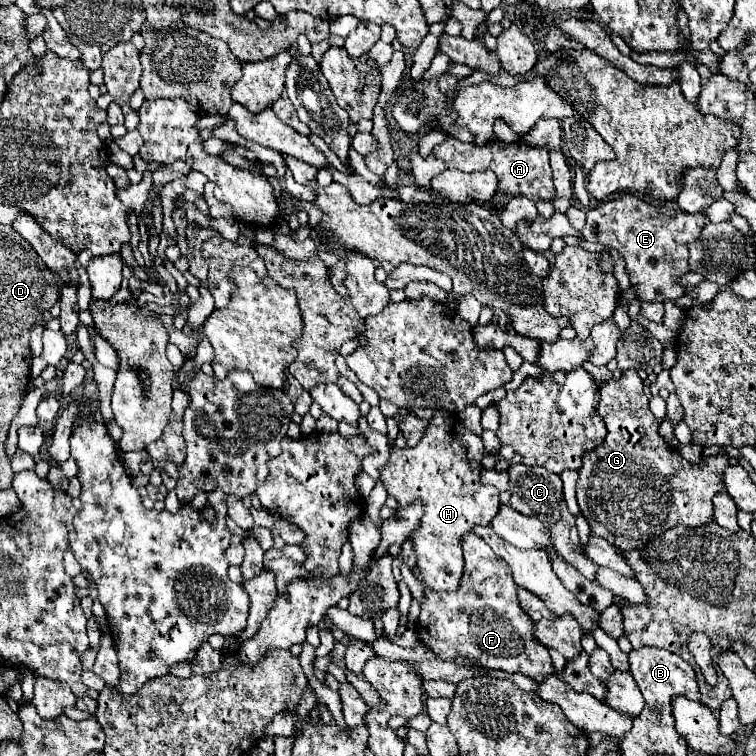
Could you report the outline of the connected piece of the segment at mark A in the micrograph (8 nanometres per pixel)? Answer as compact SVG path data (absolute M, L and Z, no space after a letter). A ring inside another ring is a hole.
M448 137L444 143L436 145L432 153L438 159L442 159L450 169L458 169L458 171L490 169L498 177L498 191L494 195L494 205L498 211L502 211L504 205L514 195L526 195L532 201L554 199L554 183L552 183L552 171L550 171L546 149L530 147L526 143L504 143L498 139L488 141L486 145L474 145L474 143L462 143L454 137Z

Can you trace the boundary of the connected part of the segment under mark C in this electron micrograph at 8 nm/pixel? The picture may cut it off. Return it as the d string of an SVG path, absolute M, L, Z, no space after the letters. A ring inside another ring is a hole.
M522 463L512 465L510 469L510 491L512 491L512 499L510 505L528 517L538 517L546 527L550 527L550 535L552 535L552 543L558 549L558 553L570 563L574 565L586 579L594 581L594 575L598 571L598 565L594 565L590 559L586 559L580 551L580 541L578 541L578 533L576 533L576 517L568 511L566 501L564 501L564 493L562 493L562 479L560 475L554 475L542 467L526 467Z

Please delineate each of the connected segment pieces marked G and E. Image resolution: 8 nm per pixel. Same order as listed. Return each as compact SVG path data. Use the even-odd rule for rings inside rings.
M628 369L620 379L610 379L600 385L598 415L602 417L608 435L598 449L592 449L582 459L578 477L578 505L588 517L594 535L604 537L618 549L640 549L646 541L662 535L674 525L700 527L712 521L712 497L724 491L722 473L728 467L726 455L706 457L704 463L688 463L676 447L668 445L658 433L658 421L648 409L648 397L644 393L644 381L638 371Z
M622 193L618 199L600 203L600 207L588 211L586 227L582 231L584 239L604 243L610 249L616 249L626 263L626 273L630 275L630 287L636 291L640 301L664 301L678 299L684 295L684 289L676 285L676 279L688 273L688 247L686 243L694 241L704 229L706 219L702 213L690 215L670 205L652 205L644 199Z

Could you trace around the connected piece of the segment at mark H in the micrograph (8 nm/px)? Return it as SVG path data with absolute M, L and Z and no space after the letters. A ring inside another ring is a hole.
M436 409L420 443L404 449L392 447L388 463L380 469L380 479L386 485L388 495L394 495L400 507L418 499L422 499L426 507L420 529L412 535L418 557L414 575L432 589L454 591L458 587L464 569L460 547L462 535L470 533L476 525L488 525L500 509L498 489L480 483L480 473L484 471L482 459L486 455L490 453L484 449L482 437L466 429L458 421L458 415Z

